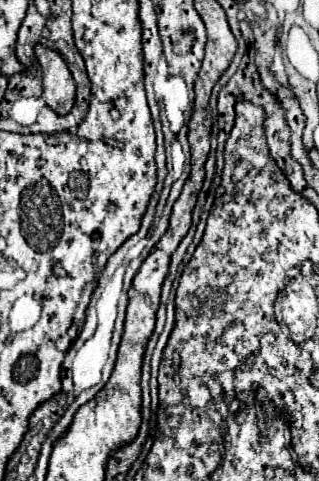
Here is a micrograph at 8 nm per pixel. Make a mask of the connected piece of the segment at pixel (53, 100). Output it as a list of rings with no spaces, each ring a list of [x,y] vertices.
[[[36,46],[34,52],[42,68],[42,98],[46,106],[50,106],[60,116],[68,114],[74,106],[76,84],[70,82],[72,78],[66,62],[56,50],[48,50],[44,46]]]

